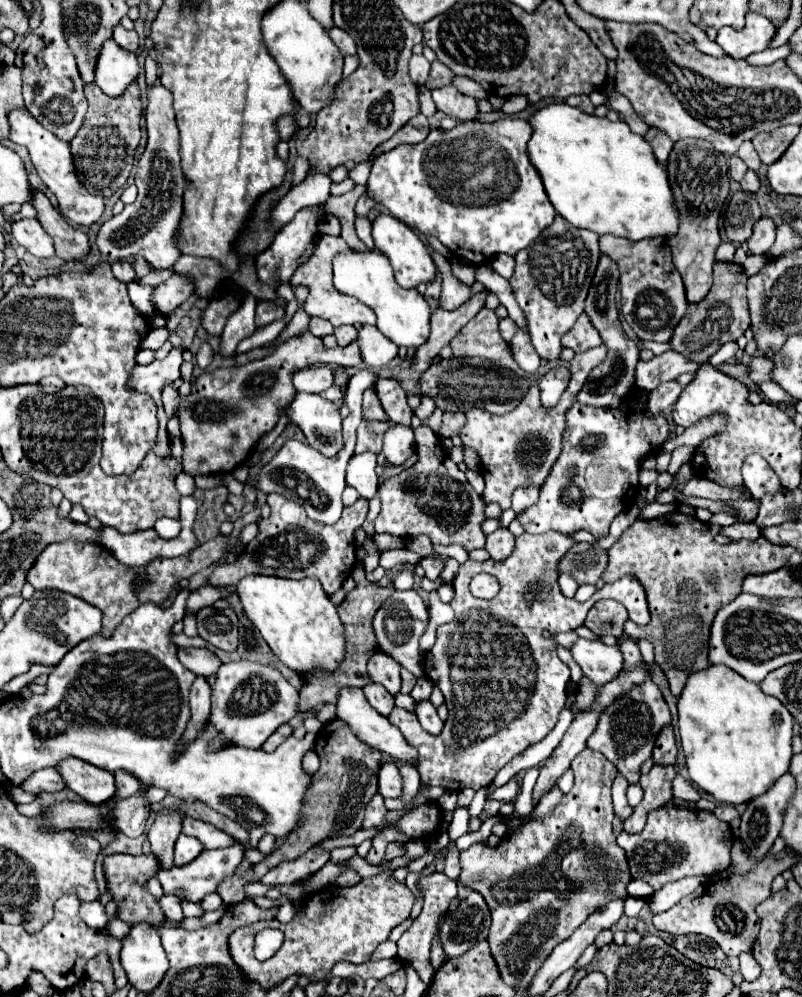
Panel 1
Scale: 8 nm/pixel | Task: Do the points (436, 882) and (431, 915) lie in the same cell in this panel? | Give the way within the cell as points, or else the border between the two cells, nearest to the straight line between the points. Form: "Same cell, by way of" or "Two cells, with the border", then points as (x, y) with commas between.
Same cell, by way of (428, 899)

